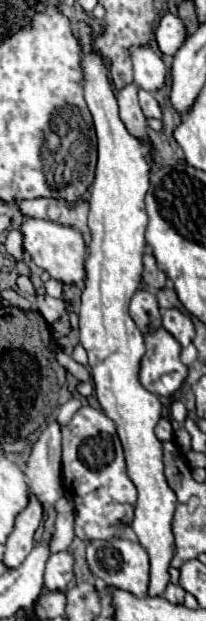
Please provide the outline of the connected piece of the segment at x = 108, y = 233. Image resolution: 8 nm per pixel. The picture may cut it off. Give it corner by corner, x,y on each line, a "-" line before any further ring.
78,23
74,33
82,47
82,69
84,69
84,91
86,103
94,119
98,139
98,163
96,177
90,195
90,217
92,229
90,251
86,259
86,287
80,305
80,343
88,351
88,363
92,369
96,399
102,411
116,423
118,437
124,447
128,477
138,489
136,515
132,531
150,555
150,585
148,595
158,597
164,593
170,575
168,567
174,557
174,533
172,517
176,509
176,495
166,483
162,465
162,443
154,435
154,427
160,421
160,399
146,391
140,381
140,361
146,353
144,337
128,315
132,295
142,283
142,255
146,249
146,223
148,215
144,209
144,195
148,191
148,175
152,169
150,147
132,137
122,119
118,117
118,103
114,87
108,77
108,67
100,55
92,49
92,29
86,23

